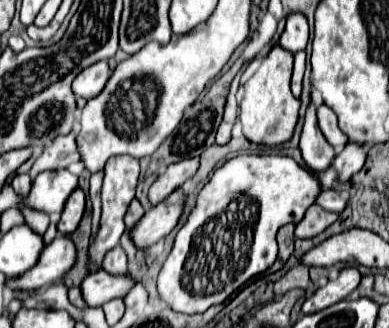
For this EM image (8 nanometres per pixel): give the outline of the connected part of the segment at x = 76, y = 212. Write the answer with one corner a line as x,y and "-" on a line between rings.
76,188
76,190
68,196
68,200
66,200
66,204
64,204
62,218
60,218
60,222
58,222
58,232
62,232
62,234
72,234
72,232
78,228
82,214
84,214
84,192
82,192
80,188

